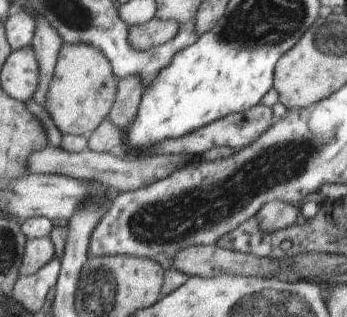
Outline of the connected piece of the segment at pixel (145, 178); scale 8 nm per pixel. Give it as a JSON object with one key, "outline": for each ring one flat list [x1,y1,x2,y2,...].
{"outline":[[44,147,42,151,36,151,28,157,26,171,29,174,57,174,72,179,94,181,102,185,105,189,116,189,116,192,134,191,144,185,162,180,183,166,186,166,187,159,192,156,187,155,153,155,145,158,120,157,116,152,103,153,84,149,79,153,68,153,61,148]]}

